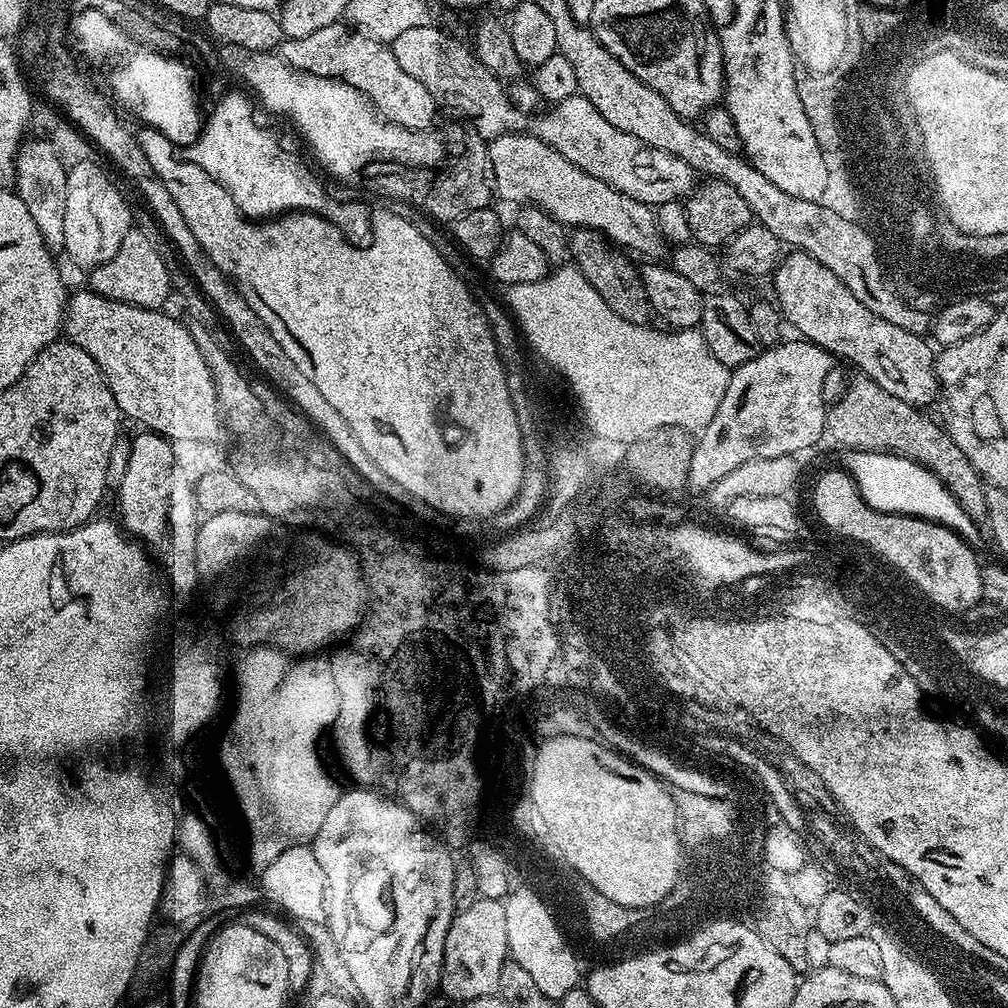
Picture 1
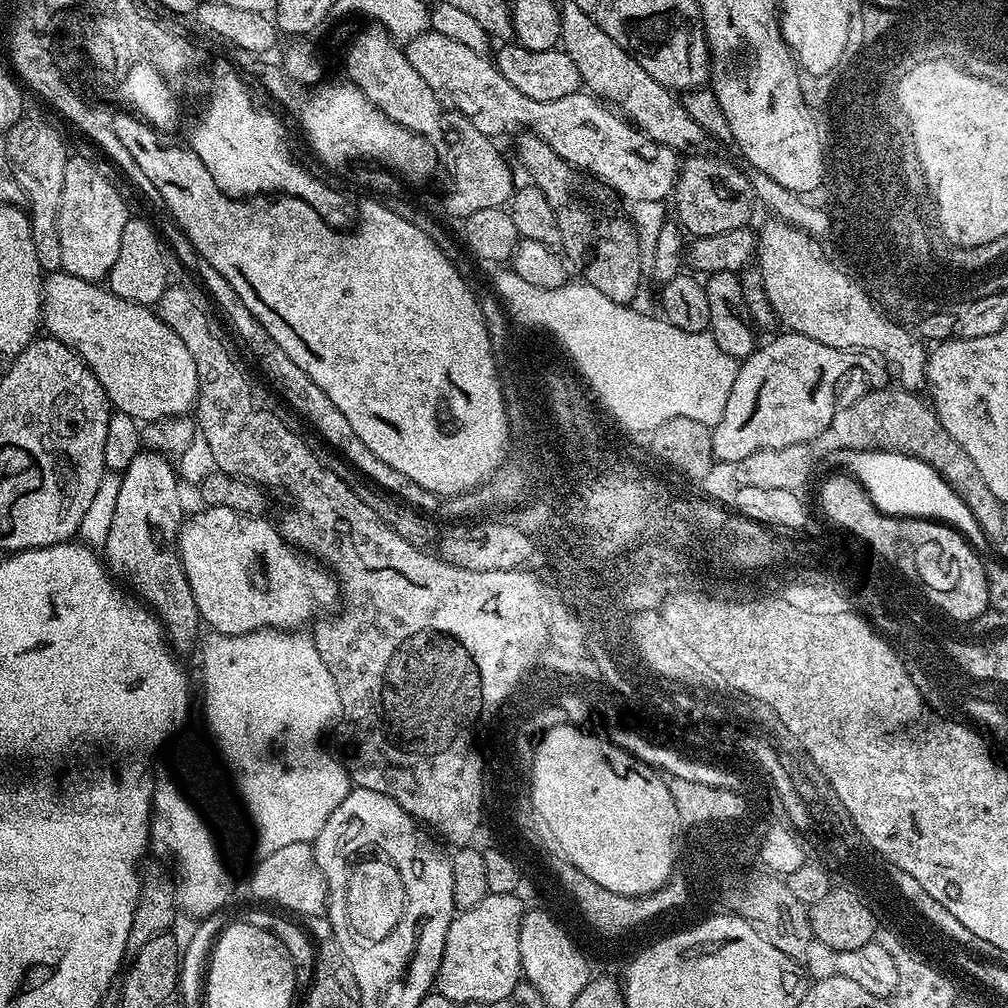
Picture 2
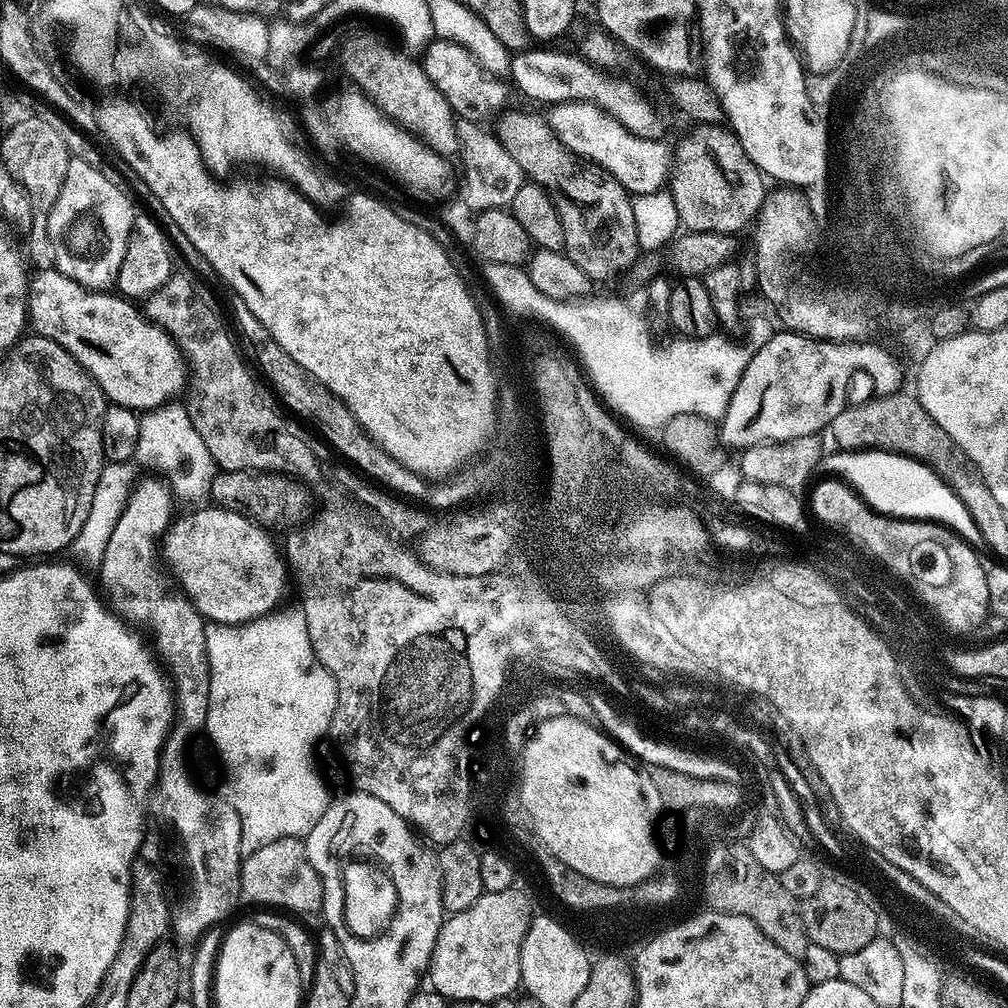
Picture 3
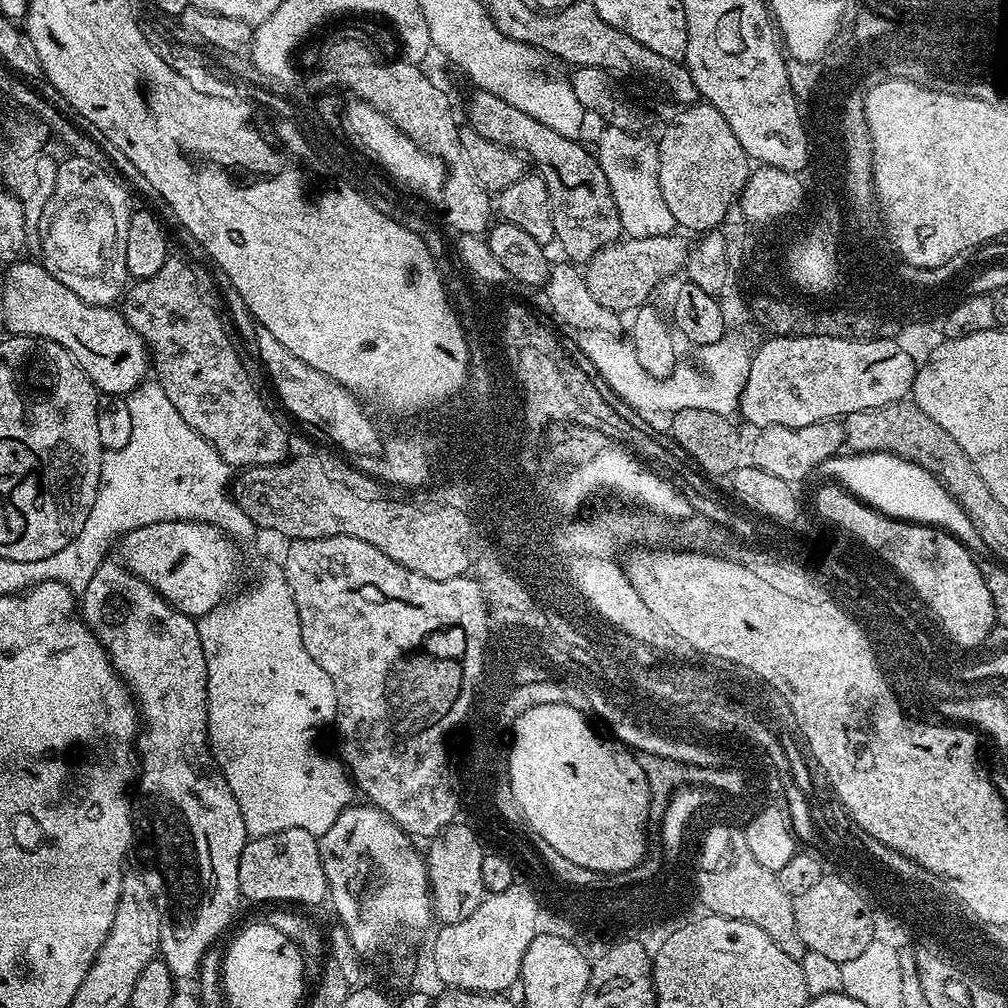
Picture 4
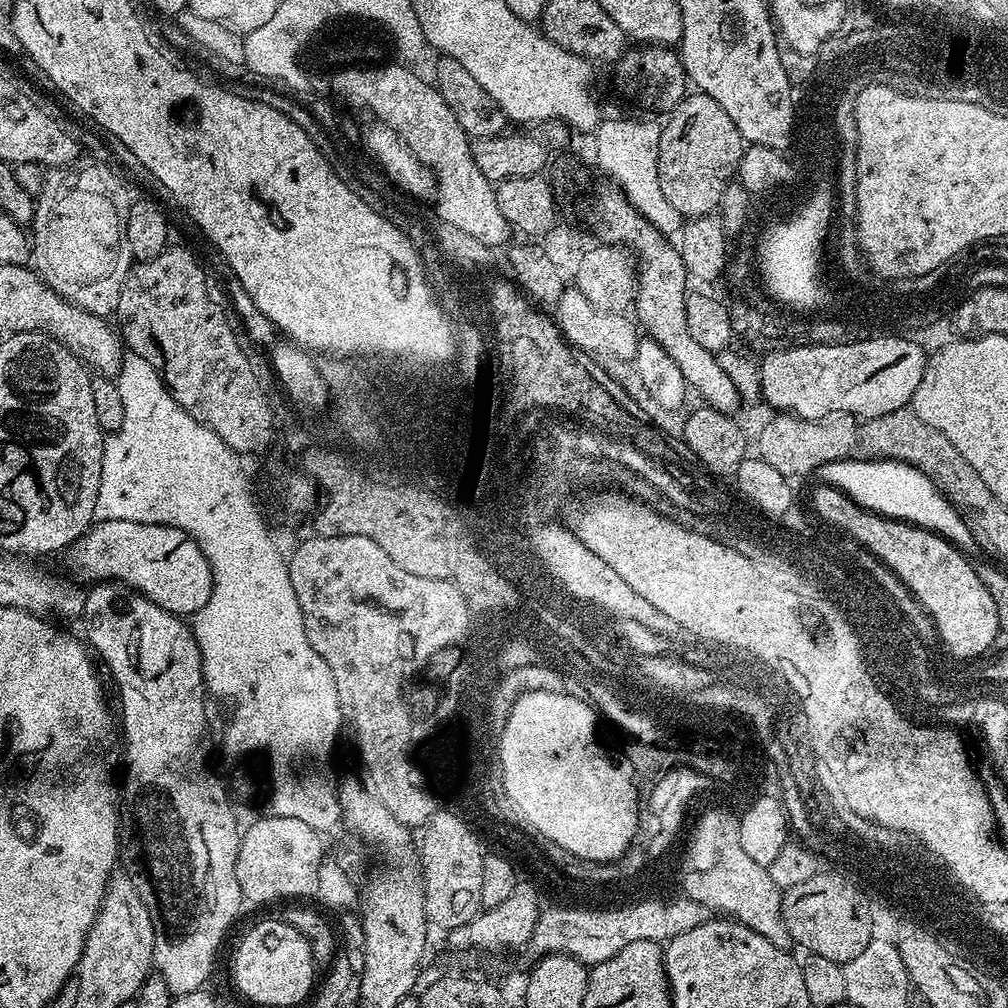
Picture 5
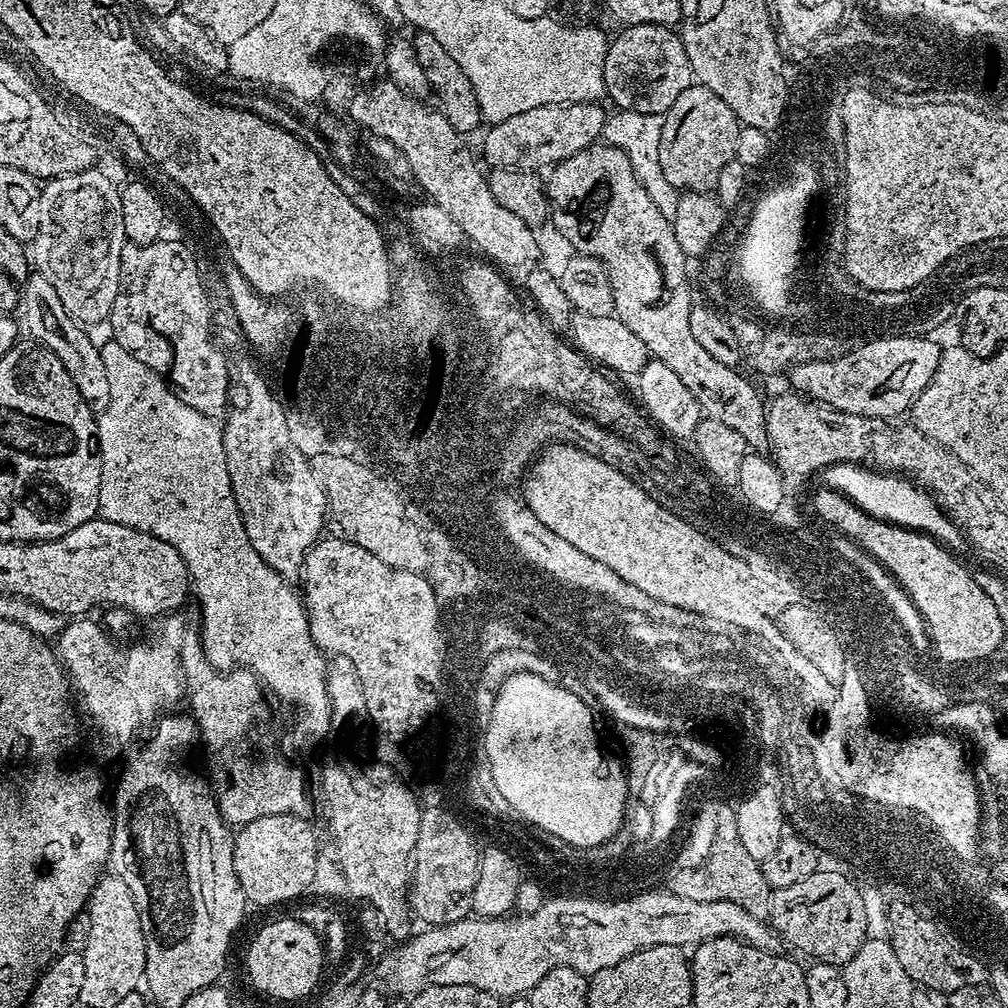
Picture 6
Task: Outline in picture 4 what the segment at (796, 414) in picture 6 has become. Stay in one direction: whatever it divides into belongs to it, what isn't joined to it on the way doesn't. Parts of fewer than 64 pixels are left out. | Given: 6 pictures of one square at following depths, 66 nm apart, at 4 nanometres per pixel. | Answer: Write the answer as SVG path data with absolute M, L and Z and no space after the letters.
M835 419L823 420L810 426L778 426L763 429L752 444L751 463L768 474L782 478L790 485L815 473L820 463L837 455L844 448L844 425Z

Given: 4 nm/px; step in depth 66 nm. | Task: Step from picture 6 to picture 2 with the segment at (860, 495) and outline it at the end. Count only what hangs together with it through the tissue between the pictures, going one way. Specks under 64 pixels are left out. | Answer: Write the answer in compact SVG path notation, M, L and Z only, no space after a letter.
M837 447L827 456L826 462L832 467L829 469L838 469L855 476L866 489L871 500L875 502L876 508L885 515L933 519L956 529L969 543L979 544L978 542L985 541L984 532L978 526L977 519L974 518L974 514L971 514L970 508L954 494L954 490L950 489L949 484L929 464L922 462L920 459L915 459L913 456L908 455L896 455L893 452L860 452L849 448Z

